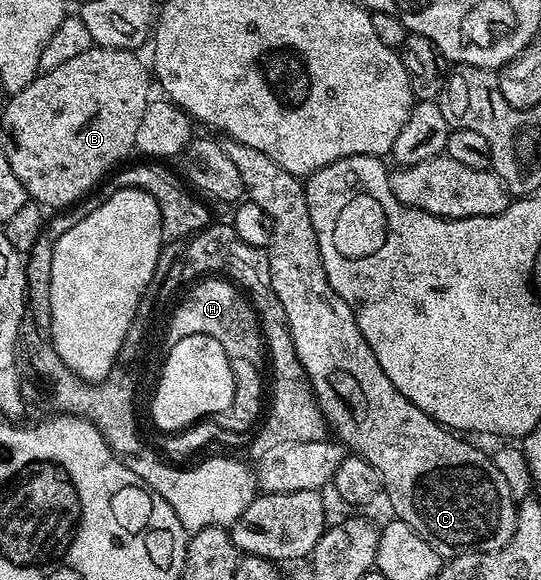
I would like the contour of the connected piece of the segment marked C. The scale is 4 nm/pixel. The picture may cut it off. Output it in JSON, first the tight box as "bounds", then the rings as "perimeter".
{"bounds":[222,139,519,553],"perimeter":[[[227,139],[222,142],[222,147],[241,175],[244,194],[257,203],[257,207],[261,207],[261,211],[265,211],[273,223],[273,239],[267,249],[271,286],[283,308],[283,319],[287,322],[293,351],[334,440],[373,466],[379,476],[381,489],[388,493],[393,503],[395,517],[409,523],[417,535],[421,535],[436,549],[488,553],[505,547],[505,543],[513,539],[519,518],[517,498],[509,491],[509,483],[505,483],[501,471],[497,471],[494,460],[488,454],[486,457],[477,446],[467,442],[470,440],[456,435],[425,415],[425,411],[405,399],[405,395],[393,387],[389,375],[381,371],[381,363],[377,363],[377,355],[373,355],[369,343],[361,335],[349,303],[345,303],[345,299],[333,291],[325,275],[317,231],[313,231],[313,219],[309,219],[304,182],[294,173],[273,163],[269,155],[253,147],[245,147],[245,143]]]}

